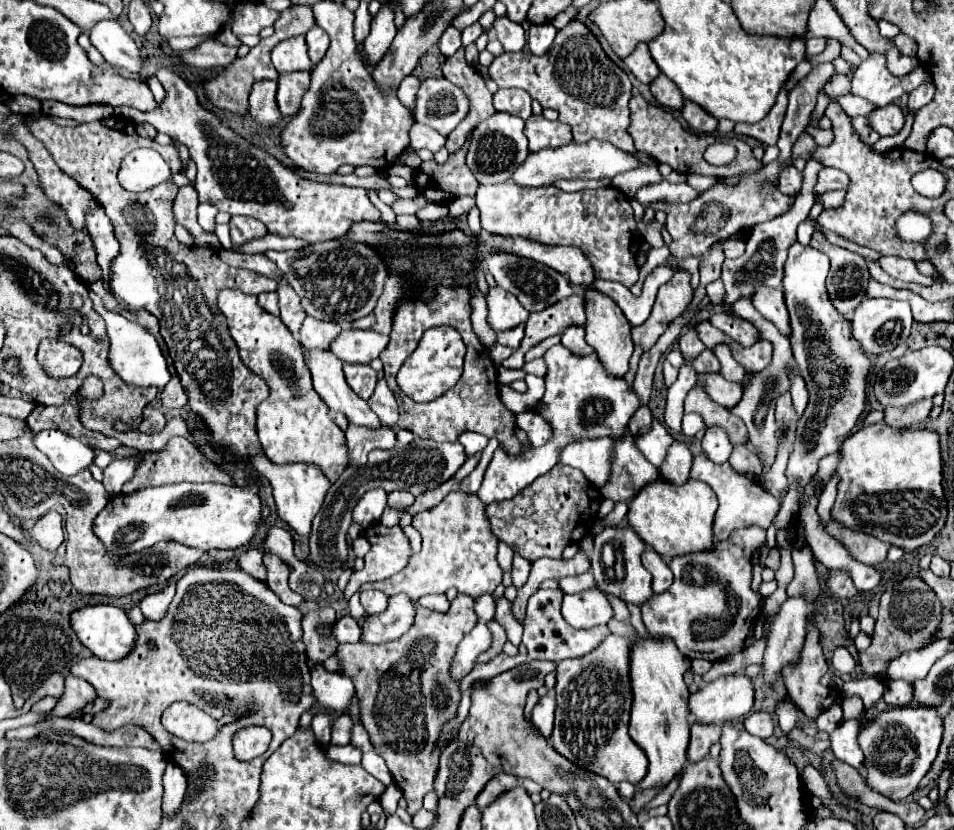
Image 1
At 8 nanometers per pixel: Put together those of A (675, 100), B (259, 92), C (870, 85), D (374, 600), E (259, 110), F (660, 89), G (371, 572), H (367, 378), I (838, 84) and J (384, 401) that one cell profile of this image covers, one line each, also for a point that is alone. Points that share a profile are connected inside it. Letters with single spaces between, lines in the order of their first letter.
A F
B E
C
D
G
H
I
J

